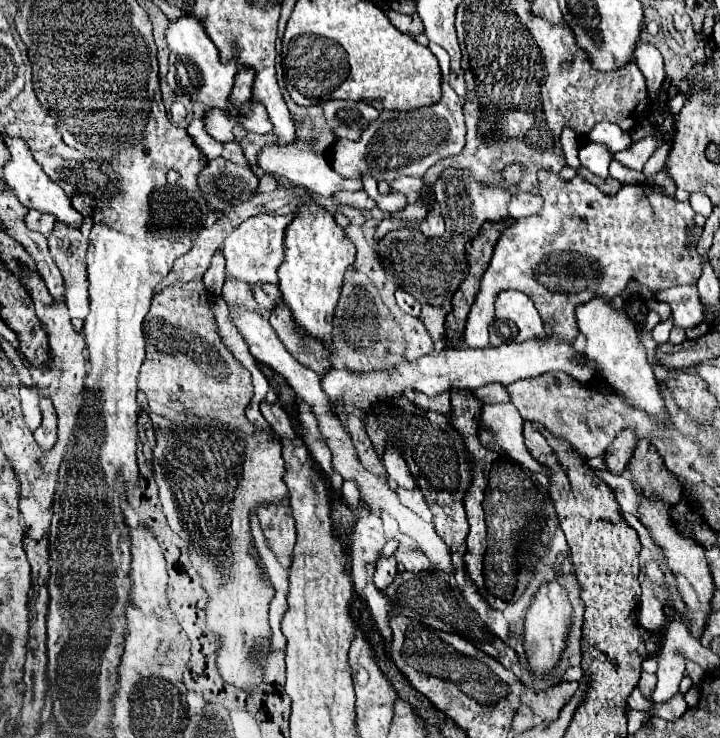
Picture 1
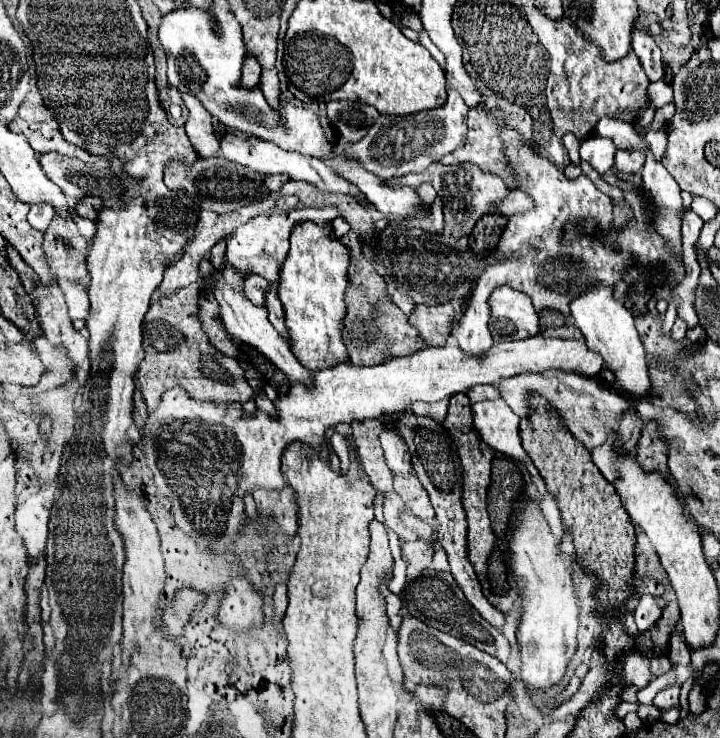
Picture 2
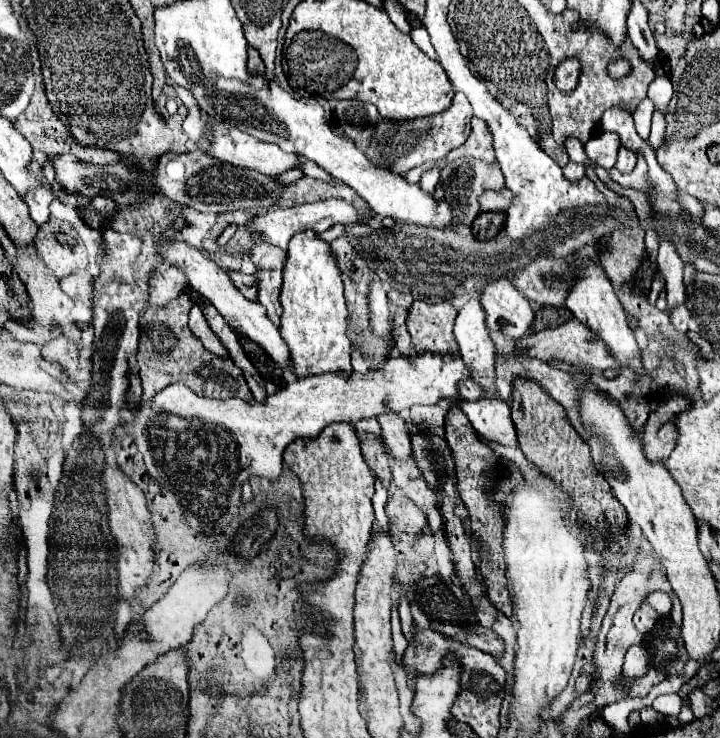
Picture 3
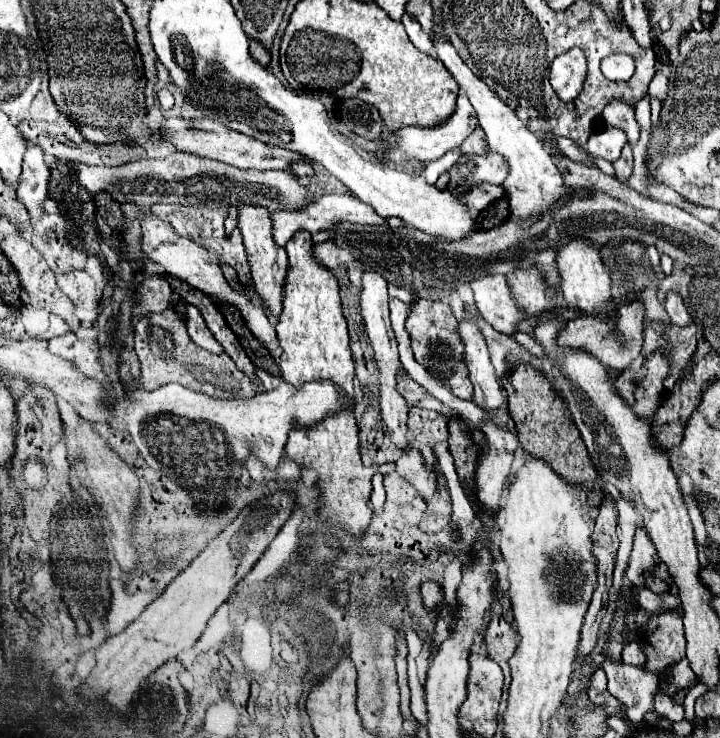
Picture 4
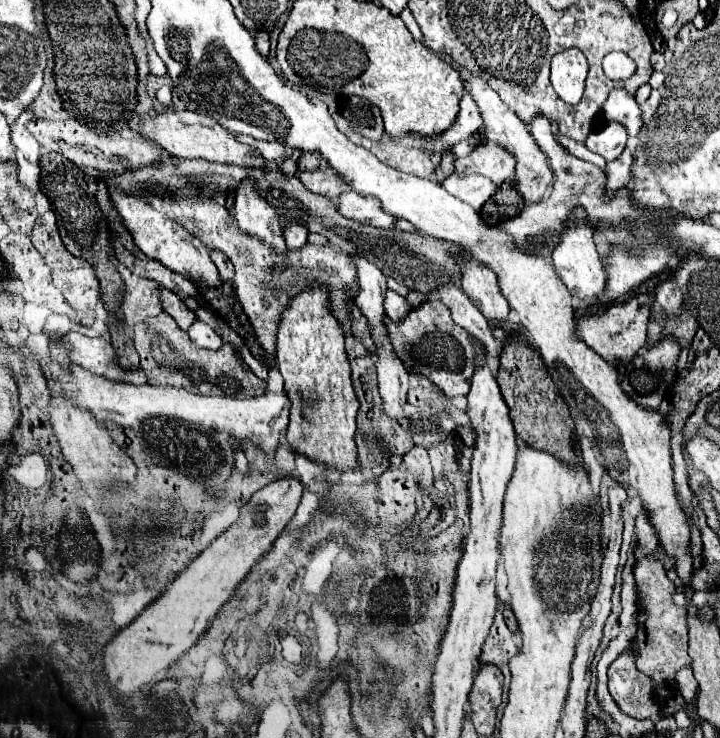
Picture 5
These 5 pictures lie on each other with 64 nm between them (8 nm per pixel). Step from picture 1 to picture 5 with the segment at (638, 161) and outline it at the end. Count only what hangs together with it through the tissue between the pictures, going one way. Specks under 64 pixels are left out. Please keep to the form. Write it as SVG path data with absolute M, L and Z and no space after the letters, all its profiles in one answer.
M626 148L616 160L608 162L606 166L606 176L608 176L608 192L614 192L616 188L622 188L626 186L630 180L632 180L632 154L630 150Z

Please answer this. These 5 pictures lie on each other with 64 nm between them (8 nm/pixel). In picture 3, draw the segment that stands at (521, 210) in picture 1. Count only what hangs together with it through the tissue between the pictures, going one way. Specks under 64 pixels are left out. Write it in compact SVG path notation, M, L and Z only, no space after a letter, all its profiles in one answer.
M502 190L502 192L486 192L484 196L480 196L480 206L484 212L508 212L508 208L512 206L512 192Z

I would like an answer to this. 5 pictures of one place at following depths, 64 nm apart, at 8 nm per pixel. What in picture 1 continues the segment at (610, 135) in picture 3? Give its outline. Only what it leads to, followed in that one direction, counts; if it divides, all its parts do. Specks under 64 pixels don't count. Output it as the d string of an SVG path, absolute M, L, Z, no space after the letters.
M588 142L580 148L580 164L600 178L608 178L610 160L612 160L612 154L602 144Z

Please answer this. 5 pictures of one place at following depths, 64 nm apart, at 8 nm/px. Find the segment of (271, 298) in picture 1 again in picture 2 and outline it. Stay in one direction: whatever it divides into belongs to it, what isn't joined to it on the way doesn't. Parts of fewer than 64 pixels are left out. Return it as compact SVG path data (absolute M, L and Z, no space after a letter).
M250 276L244 282L244 294L246 298L256 304L256 306L264 306L264 292L268 292L268 280L260 278L260 276Z

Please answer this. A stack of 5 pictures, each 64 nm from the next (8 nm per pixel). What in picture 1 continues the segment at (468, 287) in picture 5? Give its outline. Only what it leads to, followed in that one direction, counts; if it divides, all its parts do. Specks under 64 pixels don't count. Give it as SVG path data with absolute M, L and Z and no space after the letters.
M504 290L496 300L494 334L502 342L546 340L548 334L532 300L518 290Z

